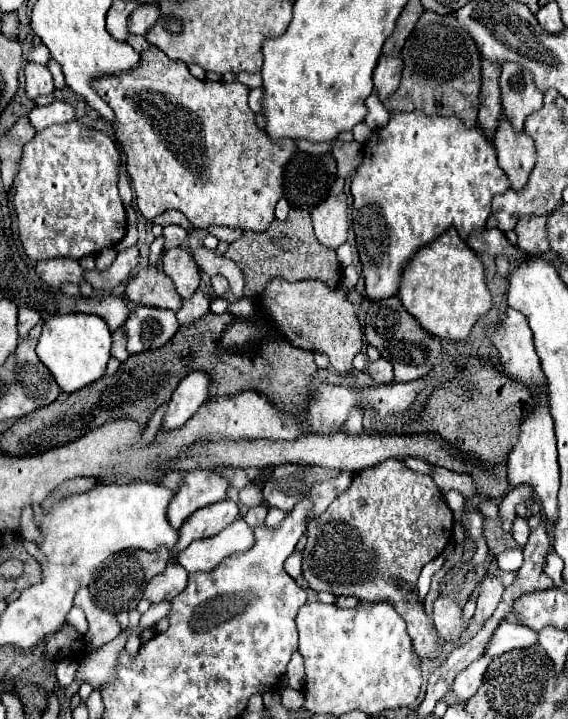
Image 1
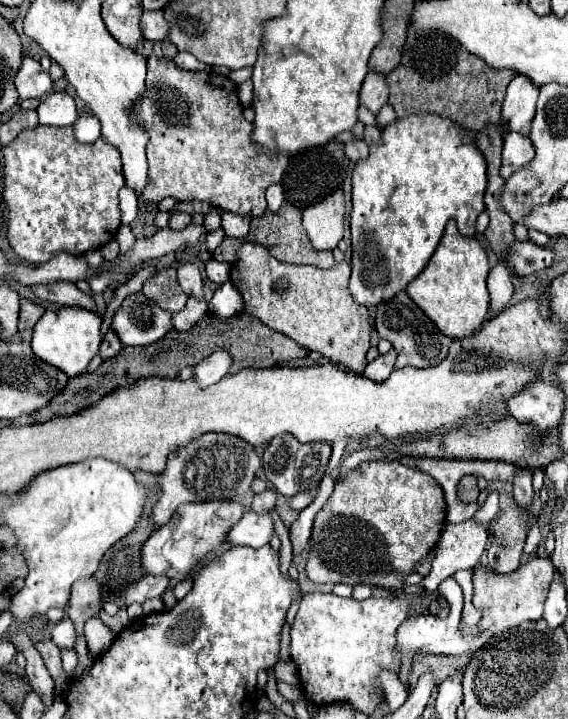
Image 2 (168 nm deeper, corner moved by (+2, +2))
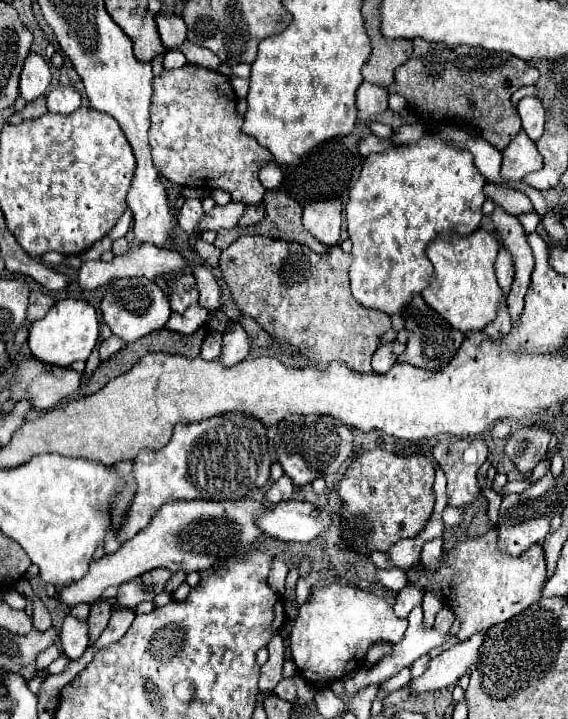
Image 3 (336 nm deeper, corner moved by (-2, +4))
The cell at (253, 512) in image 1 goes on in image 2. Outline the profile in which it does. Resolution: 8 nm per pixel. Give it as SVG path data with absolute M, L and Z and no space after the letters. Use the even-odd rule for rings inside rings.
M267 489L267 491L259 493L259 495L255 495L253 511L255 513L267 513L267 511L271 511L275 507L275 503L277 503L277 493L273 489Z

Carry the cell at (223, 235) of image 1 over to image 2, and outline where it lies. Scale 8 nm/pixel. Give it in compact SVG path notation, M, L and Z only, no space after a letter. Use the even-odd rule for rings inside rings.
M223 211L221 219L223 219L223 231L229 237L245 237L249 233L249 221L251 221L249 215L237 215L237 213Z

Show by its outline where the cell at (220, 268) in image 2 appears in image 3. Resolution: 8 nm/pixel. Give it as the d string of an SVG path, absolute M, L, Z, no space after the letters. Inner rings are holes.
M199 241L199 243L197 243L197 253L203 257L203 261L205 261L209 267L219 267L219 255L221 255L221 251L217 251L215 245L205 243L205 241Z

